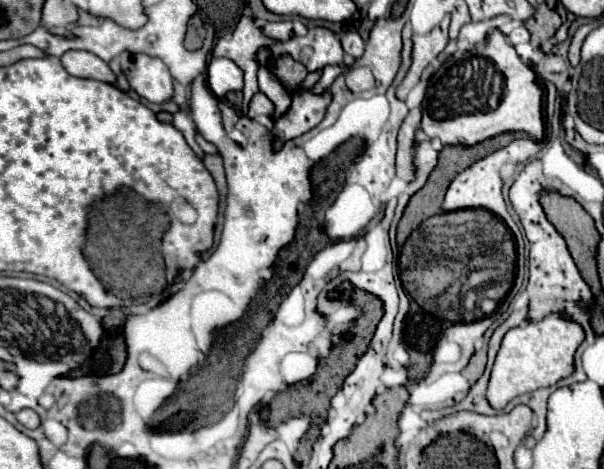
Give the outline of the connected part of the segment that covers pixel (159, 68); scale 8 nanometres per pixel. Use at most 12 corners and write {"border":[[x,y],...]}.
{"border":[[122,52],[118,60],[138,96],[172,98],[160,58]]}

